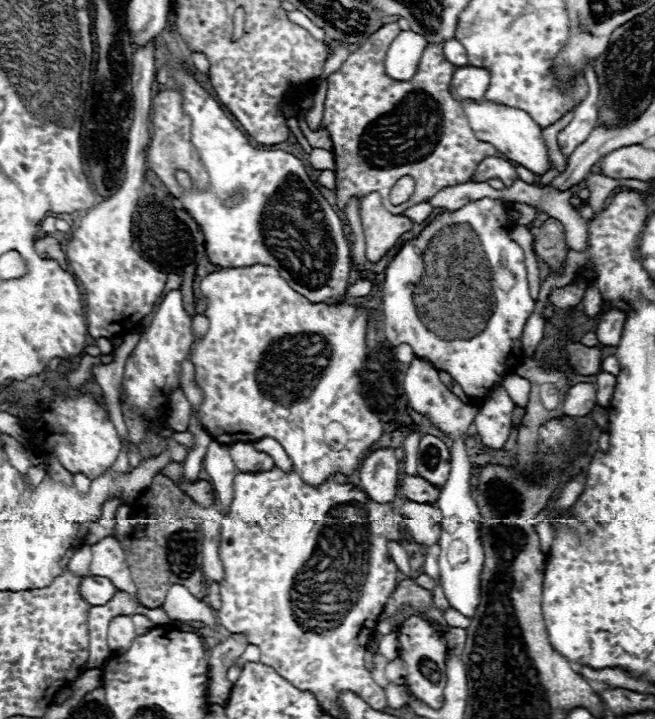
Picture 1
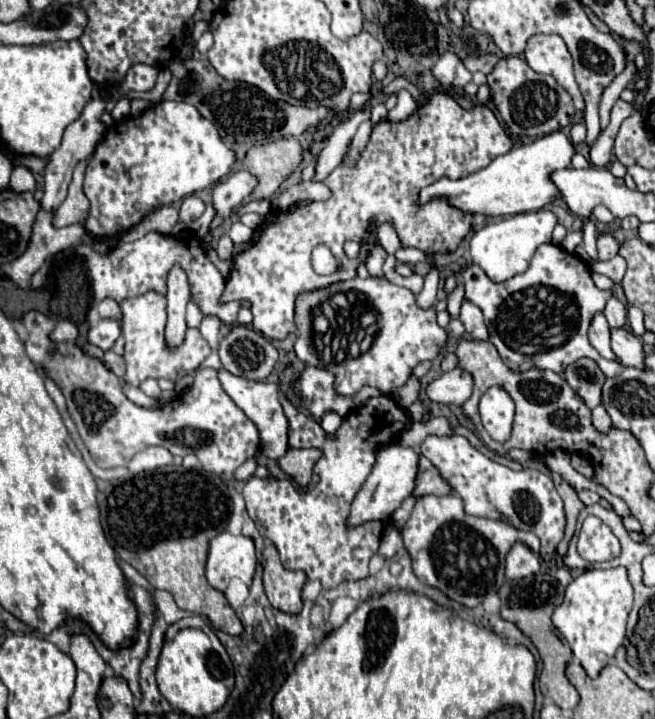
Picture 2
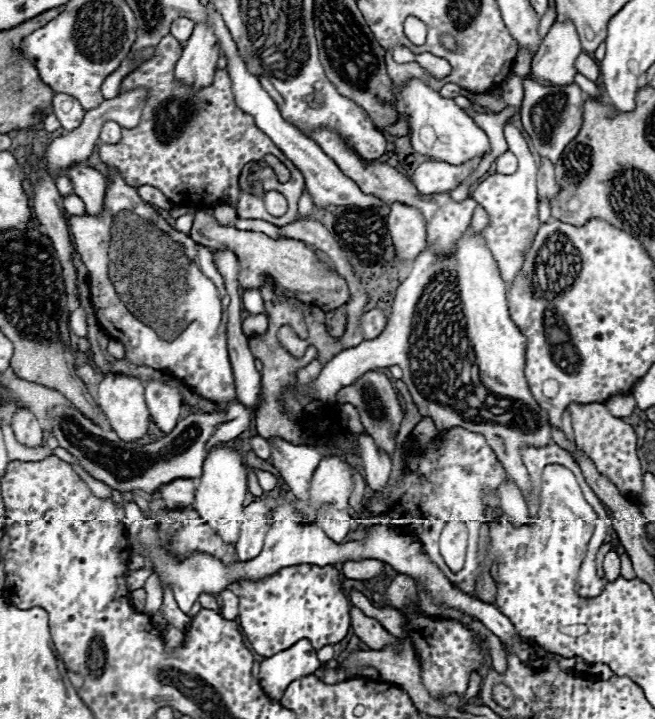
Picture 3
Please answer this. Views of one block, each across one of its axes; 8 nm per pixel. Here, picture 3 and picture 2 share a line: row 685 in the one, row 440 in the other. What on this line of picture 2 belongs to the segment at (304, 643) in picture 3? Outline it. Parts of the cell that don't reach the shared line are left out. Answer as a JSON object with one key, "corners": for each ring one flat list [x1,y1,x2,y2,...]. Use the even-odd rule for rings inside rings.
{"corners":[[224,368,218,372,220,374,220,382,224,386,224,390,228,392,228,396,244,410,244,414,256,424,258,432,260,432,260,440,262,440,262,456,278,460,284,456,284,452,288,450,288,418,284,414,284,408,280,404,280,392,276,384,270,382,256,382,256,380,248,380,248,378,240,378,234,374,228,374]]}

